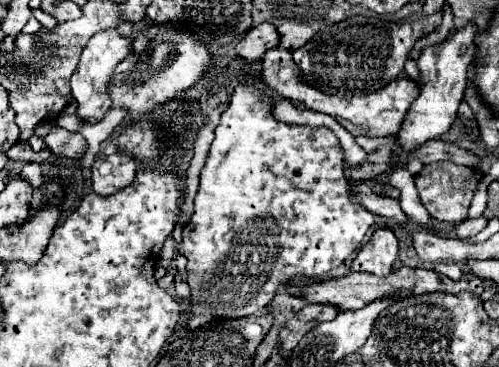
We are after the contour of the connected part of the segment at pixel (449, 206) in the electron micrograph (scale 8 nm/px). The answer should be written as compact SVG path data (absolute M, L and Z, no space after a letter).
M429 163L423 167L423 171L415 177L415 185L419 191L419 199L429 211L429 215L437 221L445 223L461 223L467 217L469 203L475 195L477 183L481 179L481 173L477 169L469 169L455 163Z

